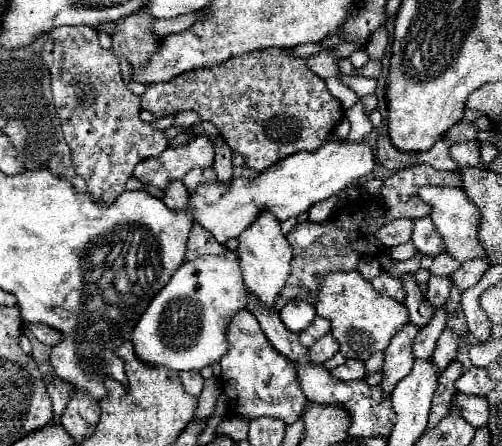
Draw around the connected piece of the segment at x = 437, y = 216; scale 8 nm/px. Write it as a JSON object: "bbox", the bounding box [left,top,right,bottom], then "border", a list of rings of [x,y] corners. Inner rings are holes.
{"bbox":[420,186,486,262],"border":[[[424,186],[420,188],[420,198],[432,206],[432,214],[430,218],[436,224],[436,230],[442,234],[444,242],[446,242],[446,250],[448,254],[458,260],[458,262],[466,262],[466,260],[474,260],[474,258],[486,258],[486,252],[480,244],[478,238],[478,224],[480,224],[480,210],[476,208],[474,202],[468,200],[468,196],[464,194],[464,190],[460,188],[434,188],[434,186]]]}

